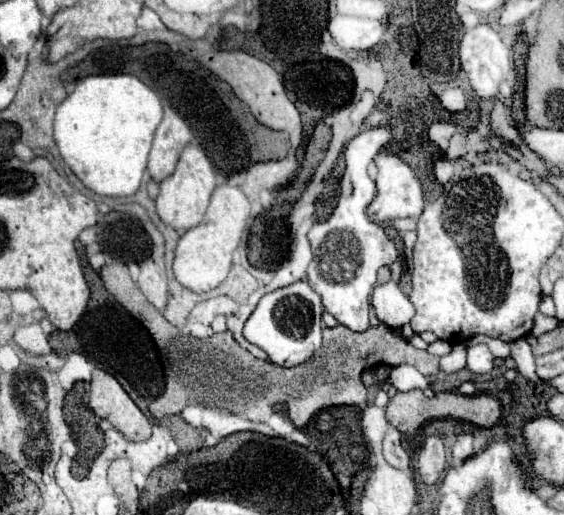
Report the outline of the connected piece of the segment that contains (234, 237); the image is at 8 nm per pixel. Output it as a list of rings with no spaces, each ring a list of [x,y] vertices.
[[[219,185],[211,197],[209,209],[201,225],[185,231],[185,235],[177,243],[173,263],[175,279],[193,293],[207,293],[219,287],[231,269],[233,251],[241,241],[241,233],[247,225],[247,219],[249,219],[249,201],[243,195],[243,191],[239,187]]]

